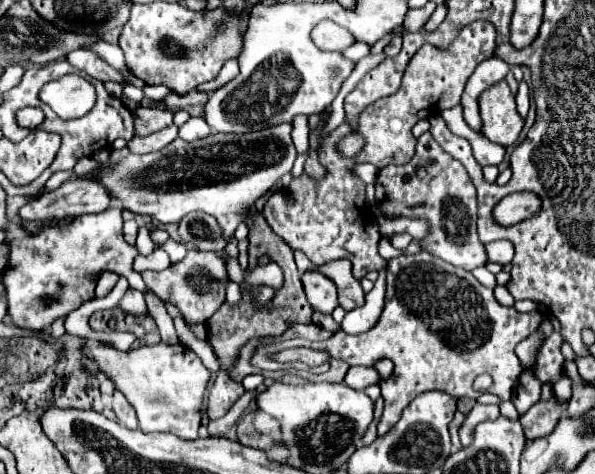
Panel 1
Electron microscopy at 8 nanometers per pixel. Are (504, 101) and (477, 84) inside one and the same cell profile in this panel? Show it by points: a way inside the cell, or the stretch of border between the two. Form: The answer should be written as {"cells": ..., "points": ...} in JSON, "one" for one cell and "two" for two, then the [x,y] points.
{"cells":"two","points":[[481,132],[479,97],[489,87],[505,80]]}

